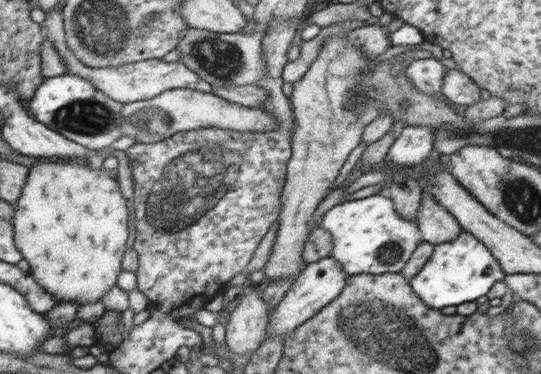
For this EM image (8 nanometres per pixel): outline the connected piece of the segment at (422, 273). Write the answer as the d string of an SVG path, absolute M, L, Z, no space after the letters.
M462 228L461 234L452 241L433 245L431 256L423 263L415 277L408 280L408 284L411 292L416 294L422 303L434 309L441 309L463 302L473 302L486 295L495 282L504 281L504 278L503 268L488 247Z

